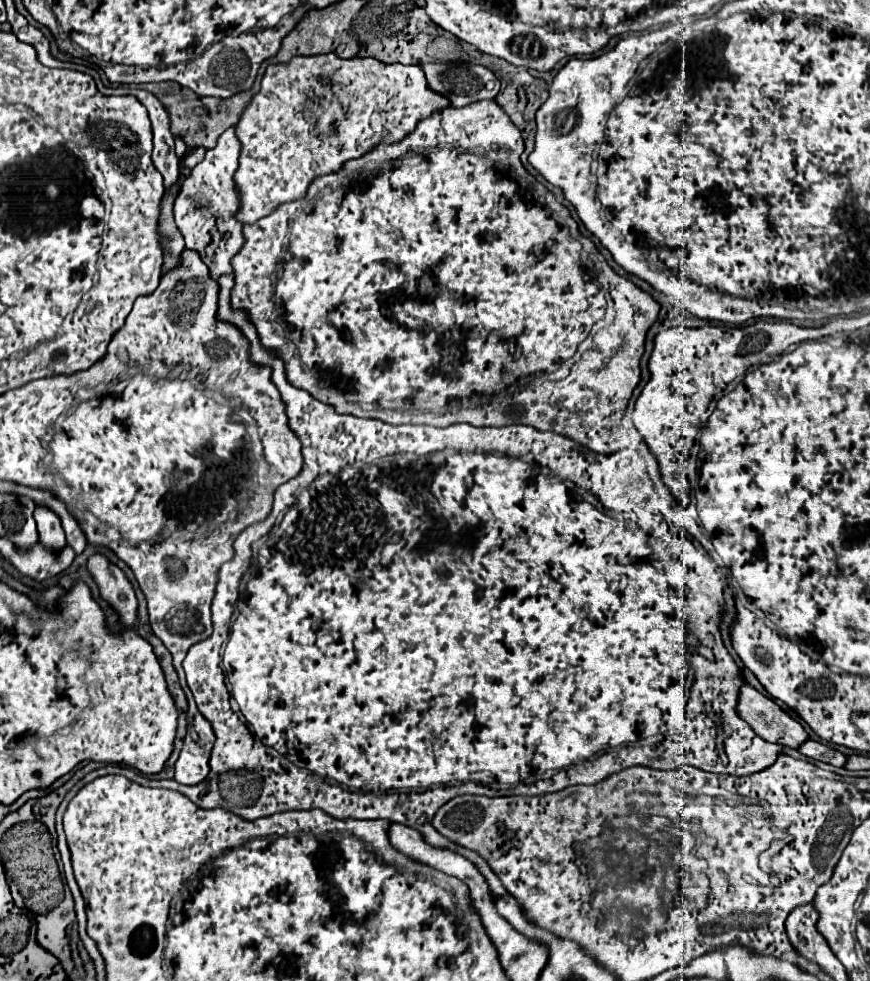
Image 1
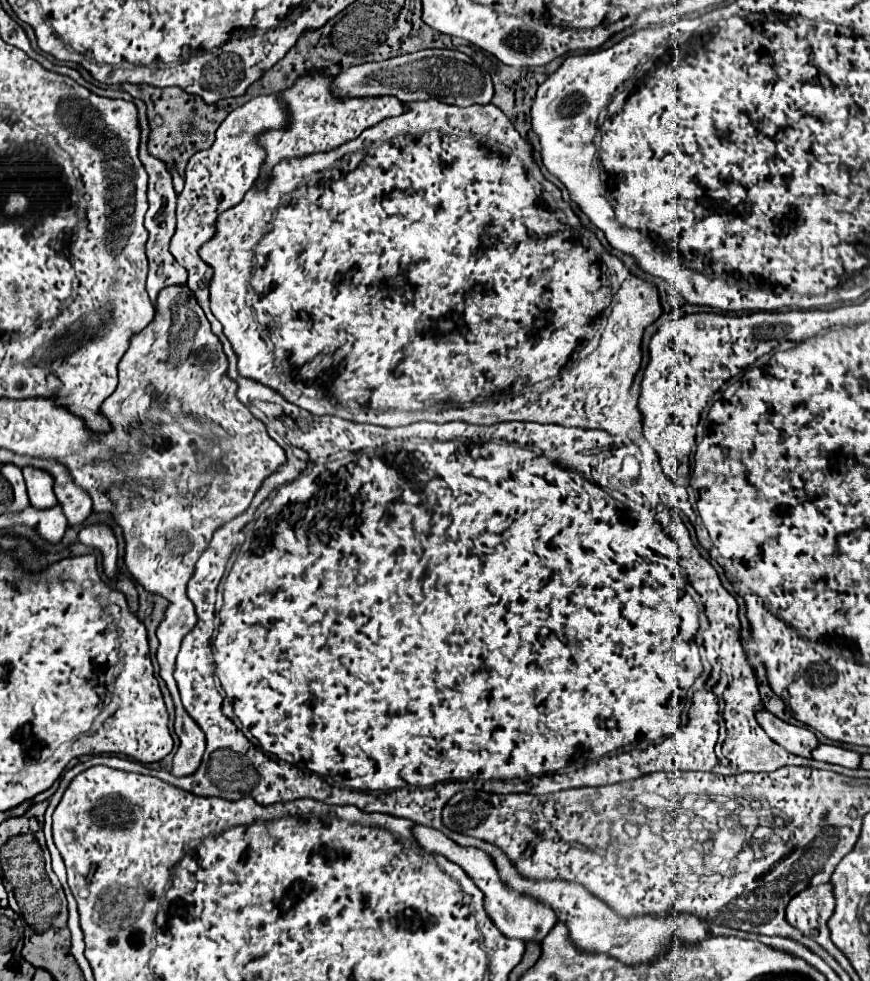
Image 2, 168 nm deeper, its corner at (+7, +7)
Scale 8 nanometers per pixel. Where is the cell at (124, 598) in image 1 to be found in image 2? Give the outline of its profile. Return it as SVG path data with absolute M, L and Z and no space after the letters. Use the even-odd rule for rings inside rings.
M94 525L94 527L82 529L78 533L78 541L98 549L102 555L102 567L104 567L106 577L118 579L118 567L116 567L118 545L116 545L116 537L112 535L112 531L106 525Z

